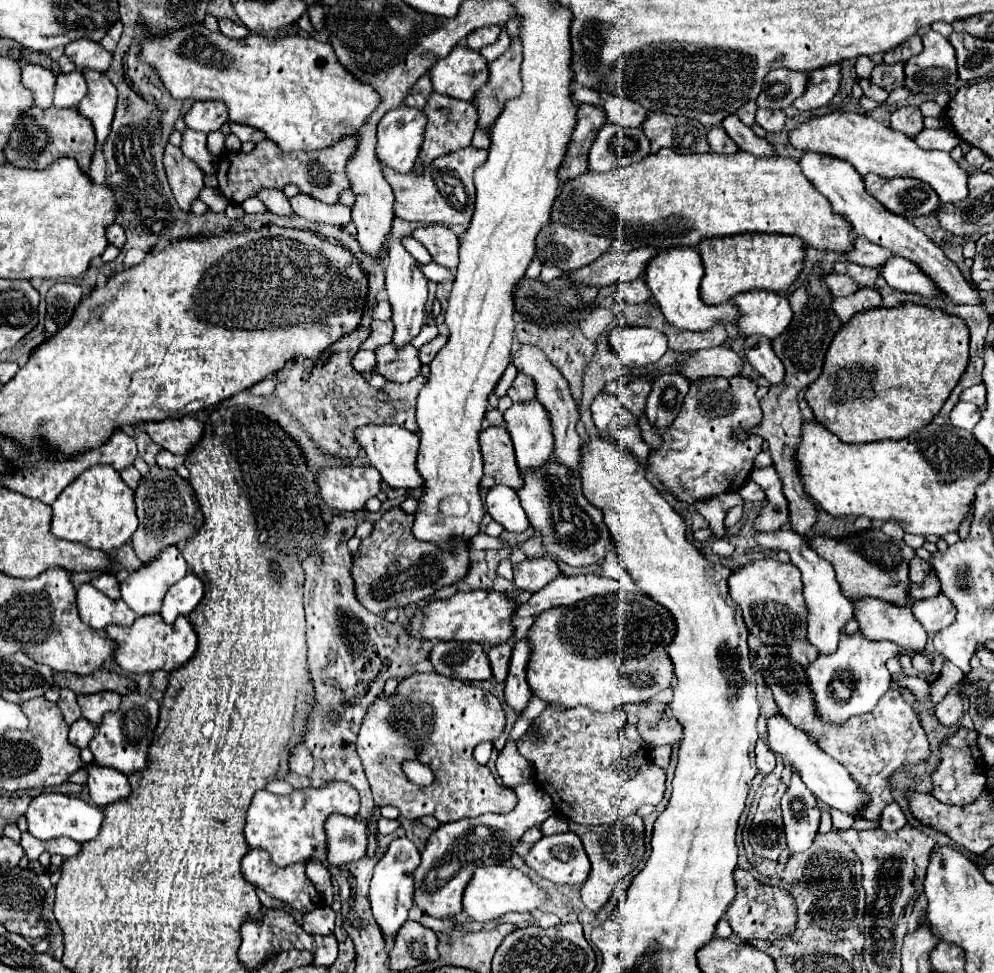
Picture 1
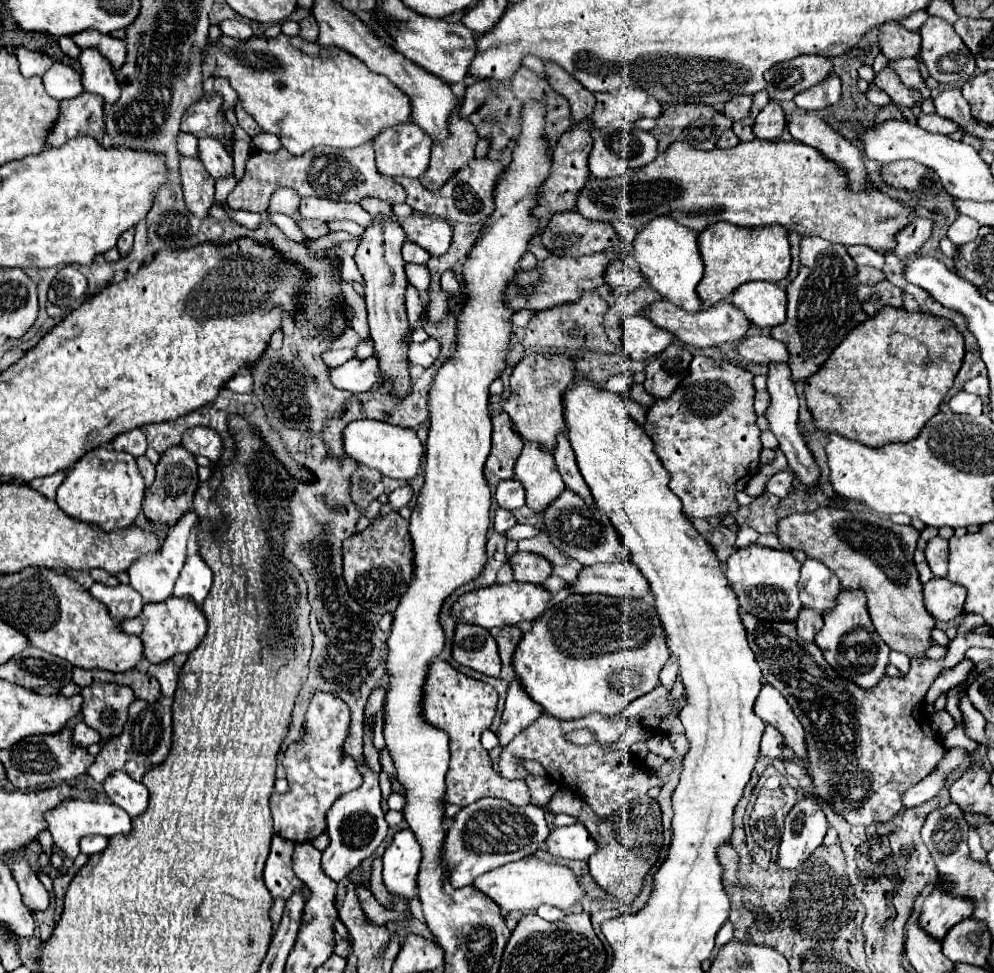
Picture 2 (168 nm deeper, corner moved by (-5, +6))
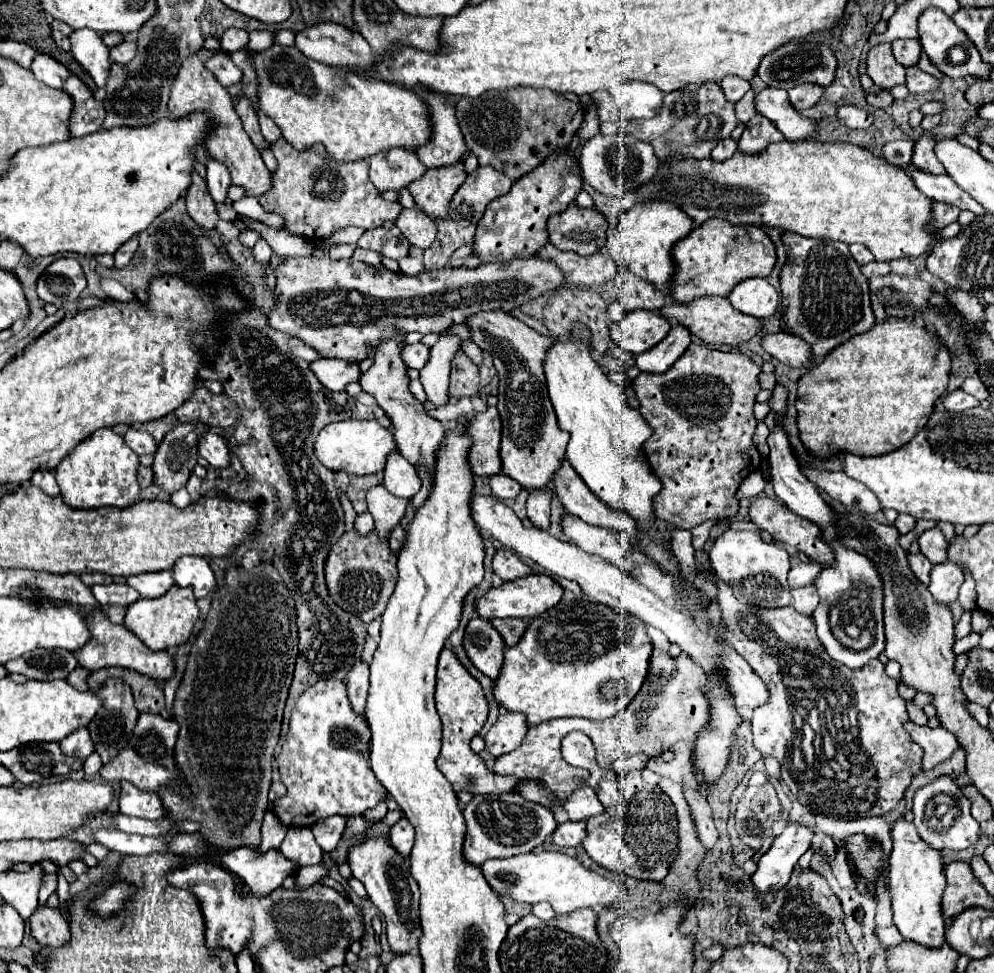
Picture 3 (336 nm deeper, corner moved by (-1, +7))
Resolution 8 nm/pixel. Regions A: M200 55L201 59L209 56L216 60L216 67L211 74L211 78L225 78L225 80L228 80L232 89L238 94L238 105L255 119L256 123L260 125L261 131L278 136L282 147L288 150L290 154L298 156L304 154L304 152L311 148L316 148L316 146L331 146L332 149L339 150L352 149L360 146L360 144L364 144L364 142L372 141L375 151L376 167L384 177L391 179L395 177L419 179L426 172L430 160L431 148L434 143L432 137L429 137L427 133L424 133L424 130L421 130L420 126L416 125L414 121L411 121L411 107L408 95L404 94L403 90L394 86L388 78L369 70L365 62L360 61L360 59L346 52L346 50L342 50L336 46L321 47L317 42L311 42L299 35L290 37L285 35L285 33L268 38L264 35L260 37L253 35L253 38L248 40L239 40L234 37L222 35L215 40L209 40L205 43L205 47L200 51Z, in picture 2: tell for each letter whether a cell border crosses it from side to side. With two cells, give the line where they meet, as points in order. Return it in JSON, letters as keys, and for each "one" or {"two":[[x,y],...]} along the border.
{"A":{"two":[[410,121],[407,120],[400,124],[388,125],[372,141]]}}

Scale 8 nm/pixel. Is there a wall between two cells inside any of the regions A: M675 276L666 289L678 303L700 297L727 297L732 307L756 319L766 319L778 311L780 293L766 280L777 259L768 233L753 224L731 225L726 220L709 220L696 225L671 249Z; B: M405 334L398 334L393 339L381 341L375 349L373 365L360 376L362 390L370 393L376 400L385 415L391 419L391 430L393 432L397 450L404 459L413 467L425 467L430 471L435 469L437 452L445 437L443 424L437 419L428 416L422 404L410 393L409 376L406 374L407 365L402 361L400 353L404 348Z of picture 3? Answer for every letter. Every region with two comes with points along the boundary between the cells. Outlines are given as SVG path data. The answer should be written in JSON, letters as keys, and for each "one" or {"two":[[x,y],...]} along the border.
{"A":{"two":[[765,278],[757,276],[744,278],[727,295],[727,298]]},"B":"one"}

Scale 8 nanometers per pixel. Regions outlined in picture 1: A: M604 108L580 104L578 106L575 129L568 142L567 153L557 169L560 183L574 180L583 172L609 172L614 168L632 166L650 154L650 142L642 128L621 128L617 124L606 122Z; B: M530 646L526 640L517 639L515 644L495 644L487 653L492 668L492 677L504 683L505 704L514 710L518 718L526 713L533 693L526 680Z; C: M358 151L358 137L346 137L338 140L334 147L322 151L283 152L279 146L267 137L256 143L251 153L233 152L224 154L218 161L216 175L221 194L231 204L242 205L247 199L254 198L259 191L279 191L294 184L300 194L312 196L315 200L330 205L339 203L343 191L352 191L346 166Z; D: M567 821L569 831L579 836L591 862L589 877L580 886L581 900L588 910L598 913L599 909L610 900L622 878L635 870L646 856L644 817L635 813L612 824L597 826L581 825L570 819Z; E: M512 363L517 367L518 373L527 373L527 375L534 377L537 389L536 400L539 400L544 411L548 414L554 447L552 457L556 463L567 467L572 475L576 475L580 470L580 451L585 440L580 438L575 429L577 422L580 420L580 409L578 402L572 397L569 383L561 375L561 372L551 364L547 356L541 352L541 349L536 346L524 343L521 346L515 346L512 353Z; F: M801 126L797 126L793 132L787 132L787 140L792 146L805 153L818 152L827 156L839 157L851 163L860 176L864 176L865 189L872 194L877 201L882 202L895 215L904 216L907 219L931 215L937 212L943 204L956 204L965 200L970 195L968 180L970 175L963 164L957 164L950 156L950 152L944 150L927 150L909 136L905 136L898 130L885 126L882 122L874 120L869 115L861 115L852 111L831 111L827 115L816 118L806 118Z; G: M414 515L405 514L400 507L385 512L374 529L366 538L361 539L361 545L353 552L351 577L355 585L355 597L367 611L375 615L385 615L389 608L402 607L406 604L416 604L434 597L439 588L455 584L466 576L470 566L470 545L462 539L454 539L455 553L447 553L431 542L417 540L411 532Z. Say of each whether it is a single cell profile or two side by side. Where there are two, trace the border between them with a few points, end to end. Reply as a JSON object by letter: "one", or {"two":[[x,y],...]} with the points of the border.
{"A":{"two":[[605,122],[590,145],[587,158],[588,170]]},"B":{"two":[[514,644],[509,664],[504,683]]},"C":"one","D":"one","E":"one","F":{"two":[[864,177],[870,172],[883,177],[915,177],[924,181],[934,191],[940,204]]},"G":"one"}

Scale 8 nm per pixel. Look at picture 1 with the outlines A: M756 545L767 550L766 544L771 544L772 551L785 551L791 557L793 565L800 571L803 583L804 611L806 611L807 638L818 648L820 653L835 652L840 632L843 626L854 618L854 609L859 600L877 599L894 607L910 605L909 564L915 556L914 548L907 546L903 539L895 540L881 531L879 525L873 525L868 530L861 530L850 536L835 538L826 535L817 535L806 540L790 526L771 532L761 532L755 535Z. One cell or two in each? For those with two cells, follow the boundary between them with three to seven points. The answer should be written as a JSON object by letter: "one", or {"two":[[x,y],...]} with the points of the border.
{"A":{"two":[[807,540],[808,545],[834,569],[835,578],[841,592],[854,606]]}}

